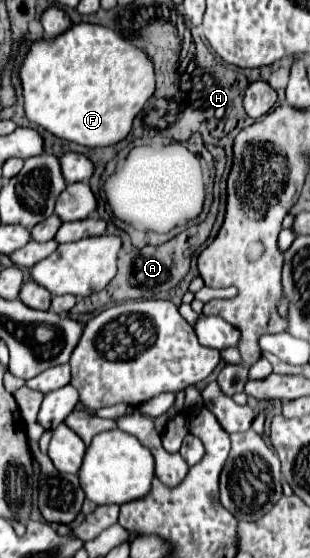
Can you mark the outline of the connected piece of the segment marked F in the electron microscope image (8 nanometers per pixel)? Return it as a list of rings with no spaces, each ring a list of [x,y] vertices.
[[[76,24],[56,36],[54,40],[32,42],[24,62],[20,66],[20,82],[24,96],[24,112],[30,122],[48,130],[50,134],[80,144],[80,146],[112,146],[126,138],[132,128],[134,116],[142,110],[142,104],[154,94],[154,66],[146,60],[138,48],[128,44],[116,32],[98,24]]]

